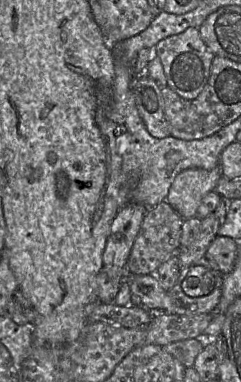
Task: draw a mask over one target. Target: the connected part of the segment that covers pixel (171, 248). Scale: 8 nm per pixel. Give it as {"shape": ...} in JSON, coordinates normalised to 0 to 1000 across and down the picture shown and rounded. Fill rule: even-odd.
{"shape":[[[685,526],[606,552],[552,636],[527,709],[544,720],[631,720],[656,699],[747,654],[751,594],[763,573]]]}

